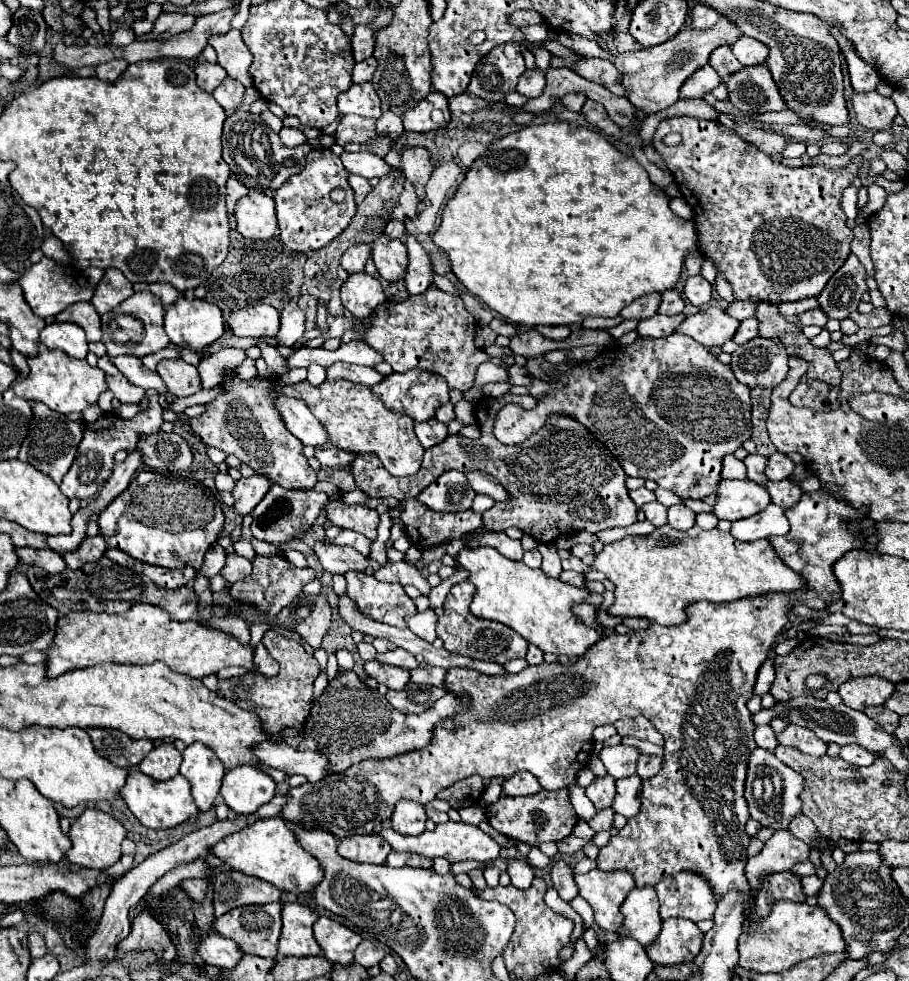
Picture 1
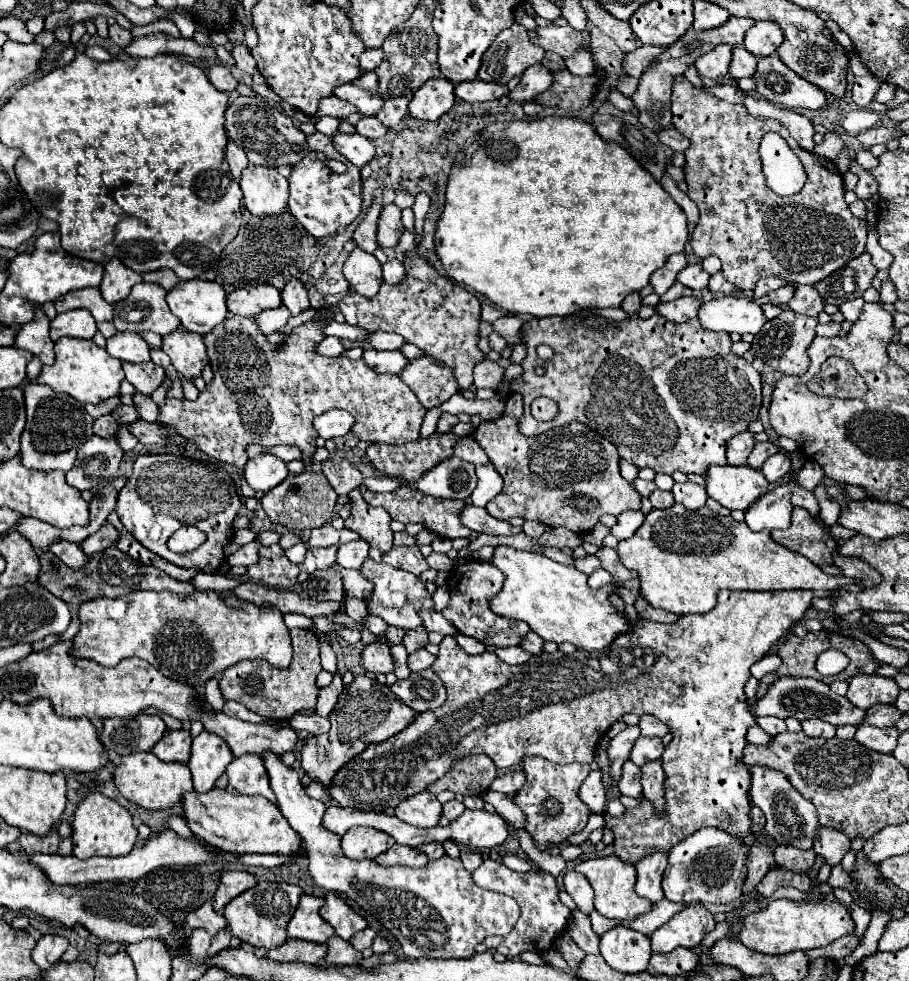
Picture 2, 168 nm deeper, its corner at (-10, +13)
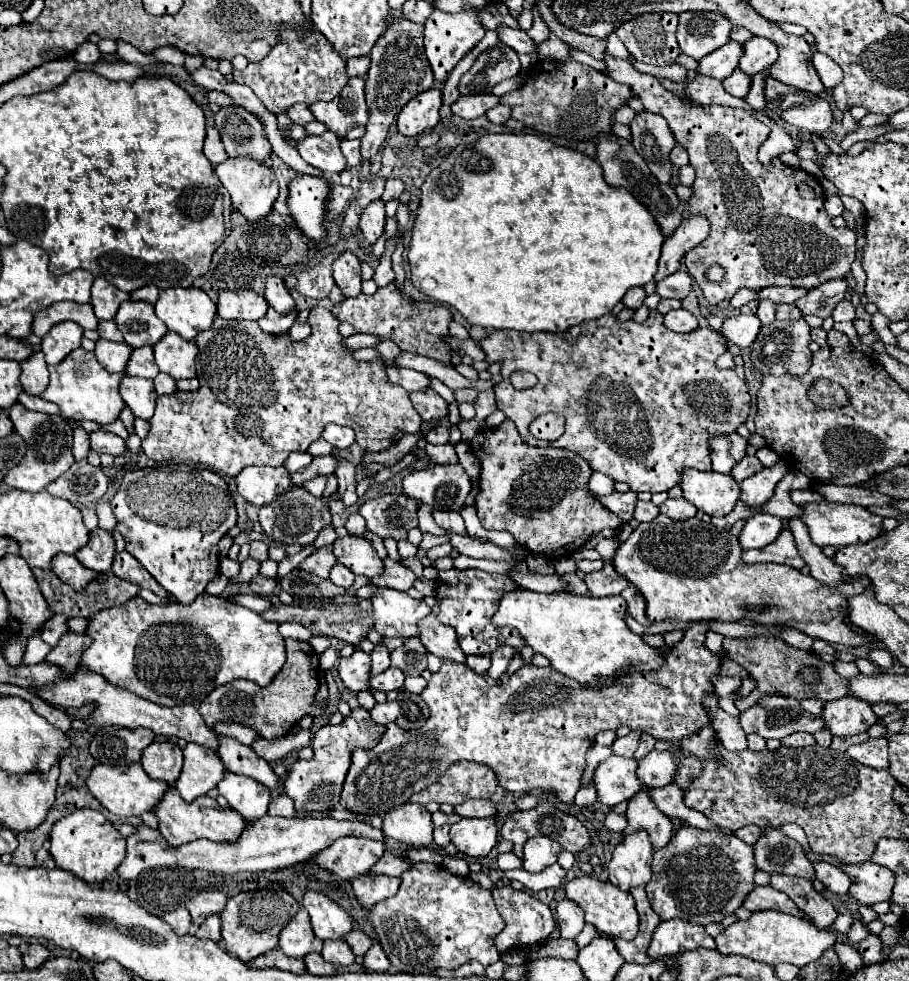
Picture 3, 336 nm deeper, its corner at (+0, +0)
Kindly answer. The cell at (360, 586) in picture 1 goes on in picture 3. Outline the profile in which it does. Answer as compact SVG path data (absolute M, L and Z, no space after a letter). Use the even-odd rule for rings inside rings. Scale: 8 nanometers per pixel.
M376 587L372 595L372 607L376 617L376 631L382 637L412 637L418 635L418 621L430 613L424 601L412 599L408 593L396 589Z

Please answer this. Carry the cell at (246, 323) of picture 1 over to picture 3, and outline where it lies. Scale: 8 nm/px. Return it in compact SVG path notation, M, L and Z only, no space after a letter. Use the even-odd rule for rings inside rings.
M222 291L218 295L218 317L222 319L250 319L258 321L266 315L268 303L262 295L252 291Z

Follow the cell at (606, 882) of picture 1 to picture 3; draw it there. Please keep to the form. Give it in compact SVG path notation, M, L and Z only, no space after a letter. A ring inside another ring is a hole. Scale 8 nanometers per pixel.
M584 875L584 877L576 877L572 881L566 883L564 887L566 897L576 901L584 913L586 913L586 923L592 923L598 927L598 931L612 935L612 937L620 937L626 941L632 941L638 933L638 913L636 913L636 905L630 893L616 889L616 885L612 885L610 881L600 881L596 877Z

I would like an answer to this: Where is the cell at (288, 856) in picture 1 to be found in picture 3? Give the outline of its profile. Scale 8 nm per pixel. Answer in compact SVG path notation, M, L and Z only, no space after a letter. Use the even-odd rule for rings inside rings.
M170 787L166 791L162 801L156 805L154 813L160 821L160 833L170 845L182 845L182 843L190 843L196 839L210 839L216 843L232 843L232 841L238 841L240 833L248 827L248 821L244 817L240 817L240 813L236 813L232 807L220 807L208 795L198 797L192 803L186 803L186 801L182 801L182 797L176 793L174 787Z

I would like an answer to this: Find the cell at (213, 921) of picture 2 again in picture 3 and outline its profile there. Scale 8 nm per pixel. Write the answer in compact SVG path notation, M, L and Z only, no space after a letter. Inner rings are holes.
M178 907L178 909L174 909L174 911L160 913L160 917L162 917L178 935L188 935L188 933L190 933L192 919L190 919L190 913L188 913L186 907Z

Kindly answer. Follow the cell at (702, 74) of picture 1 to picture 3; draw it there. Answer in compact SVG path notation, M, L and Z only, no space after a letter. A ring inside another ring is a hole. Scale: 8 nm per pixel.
M728 41L728 45L722 45L720 49L716 49L716 53L708 53L704 61L698 61L696 73L722 81L728 75L732 75L732 71L738 67L740 55L742 55L742 45Z

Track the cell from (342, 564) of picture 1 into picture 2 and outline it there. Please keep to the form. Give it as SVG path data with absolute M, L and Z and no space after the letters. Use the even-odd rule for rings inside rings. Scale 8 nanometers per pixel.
M356 540L356 542L342 544L342 546L338 548L336 562L342 564L342 568L360 570L366 558L368 558L368 544L366 544L364 540Z

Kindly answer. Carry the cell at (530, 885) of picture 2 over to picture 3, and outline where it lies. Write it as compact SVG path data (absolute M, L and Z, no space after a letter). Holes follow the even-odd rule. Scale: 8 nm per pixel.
M474 873L474 881L480 887L484 887L484 889L488 889L492 893L494 903L496 903L500 915L506 921L504 931L494 939L500 953L508 953L512 949L528 949L528 947L532 947L532 945L536 945L540 941L546 941L550 937L550 933L554 929L554 915L552 915L552 909L548 905L534 899L528 891L516 891L510 885L504 885L500 889L492 889L492 881L484 873Z

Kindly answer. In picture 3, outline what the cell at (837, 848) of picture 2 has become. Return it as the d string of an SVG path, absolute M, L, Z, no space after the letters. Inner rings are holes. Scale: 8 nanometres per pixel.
M816 861L814 863L814 871L816 871L816 879L832 893L836 895L844 895L848 893L850 885L852 885L852 879L836 865L830 865L830 863L824 863L824 861Z

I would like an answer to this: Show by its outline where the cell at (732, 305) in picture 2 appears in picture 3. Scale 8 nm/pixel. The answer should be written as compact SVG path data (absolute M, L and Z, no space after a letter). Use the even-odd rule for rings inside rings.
M734 315L734 317L724 319L720 333L728 343L734 343L740 349L744 349L754 343L760 331L760 325L762 323L756 315Z

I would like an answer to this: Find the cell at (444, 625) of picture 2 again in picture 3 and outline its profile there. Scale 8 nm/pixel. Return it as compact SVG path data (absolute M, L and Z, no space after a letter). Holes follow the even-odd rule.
M430 613L428 617L424 617L420 621L420 641L426 645L426 649L434 655L438 655L440 659L450 659L456 663L464 663L466 655L462 653L458 641L456 641L456 633L454 629L450 629L448 625L440 625L440 621L436 619L434 613Z

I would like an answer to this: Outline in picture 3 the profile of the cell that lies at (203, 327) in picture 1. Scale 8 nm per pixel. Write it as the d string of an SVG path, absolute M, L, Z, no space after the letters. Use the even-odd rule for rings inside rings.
M172 287L160 291L156 315L166 323L168 331L178 333L186 341L194 341L198 333L210 329L216 303L202 289Z

